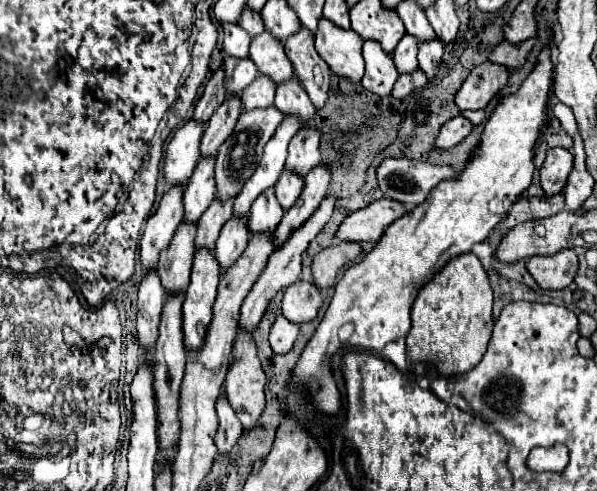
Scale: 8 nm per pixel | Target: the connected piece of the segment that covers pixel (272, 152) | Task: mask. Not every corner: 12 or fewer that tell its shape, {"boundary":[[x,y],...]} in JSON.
{"boundary":[[299,119],[281,121],[259,167],[233,205],[247,215],[257,195],[277,183]]}

